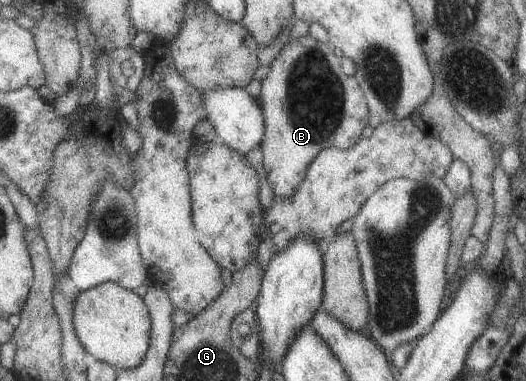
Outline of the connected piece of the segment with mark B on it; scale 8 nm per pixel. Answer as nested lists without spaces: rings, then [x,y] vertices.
[[[309,35],[297,37],[281,47],[269,65],[269,71],[263,80],[257,101],[263,115],[263,141],[261,153],[263,169],[267,173],[267,181],[271,193],[275,197],[291,197],[301,185],[305,171],[317,153],[327,147],[351,149],[361,136],[361,131],[368,125],[368,109],[365,96],[361,93],[354,76],[345,75],[339,65],[340,58],[333,54],[333,47],[327,43],[316,41]]]

